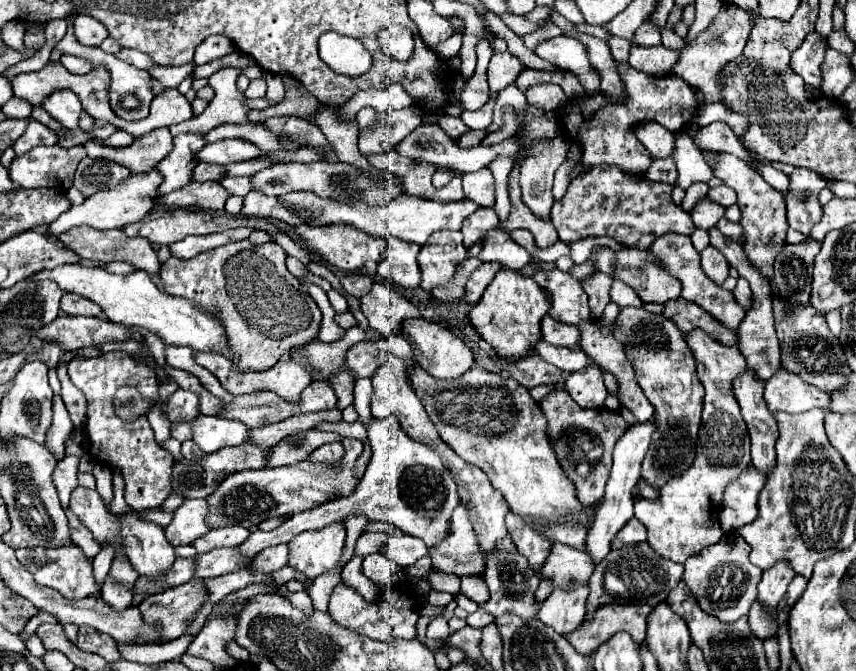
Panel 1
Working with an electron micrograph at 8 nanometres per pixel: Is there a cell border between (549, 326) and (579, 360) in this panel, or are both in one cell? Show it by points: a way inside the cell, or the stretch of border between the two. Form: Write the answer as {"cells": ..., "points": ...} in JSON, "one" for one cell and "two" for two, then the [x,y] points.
{"cells":"two","points":[[541,339],[545,340],[546,342],[549,342],[550,344],[553,344],[554,346],[561,346],[566,348],[579,347]]}

